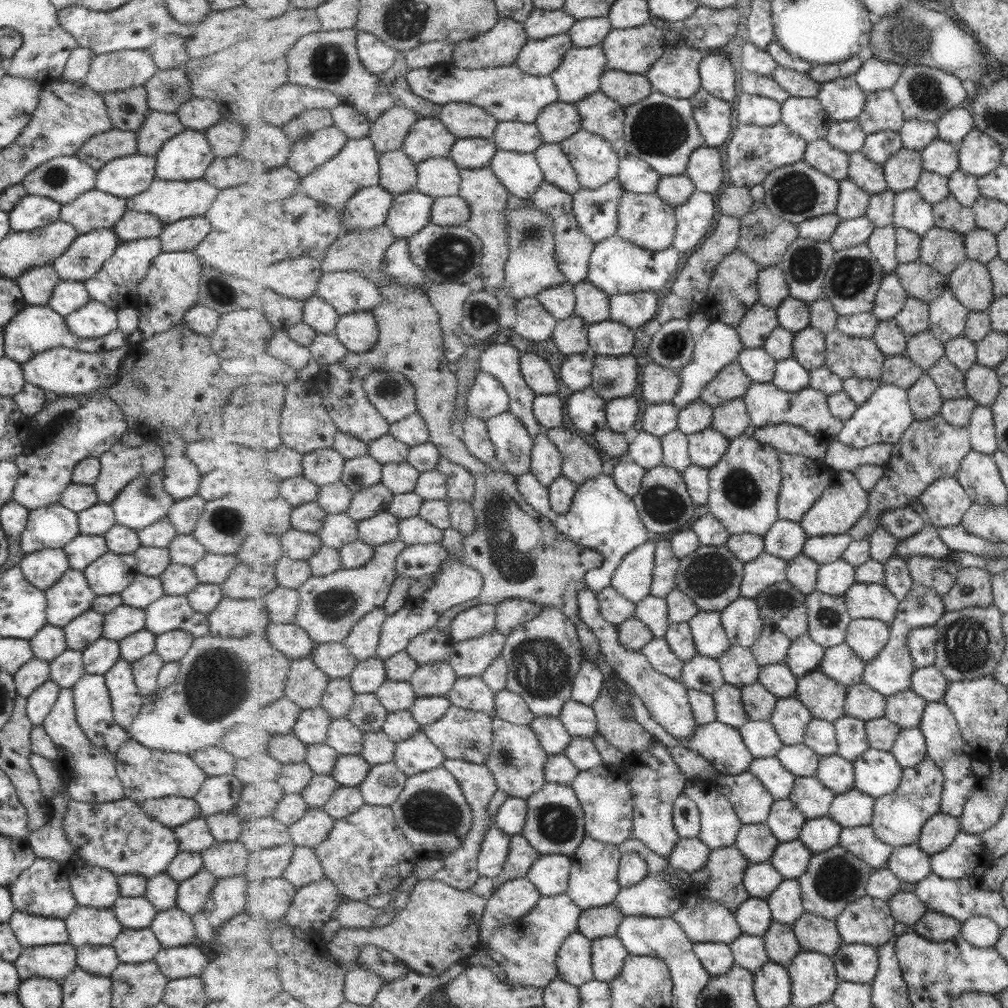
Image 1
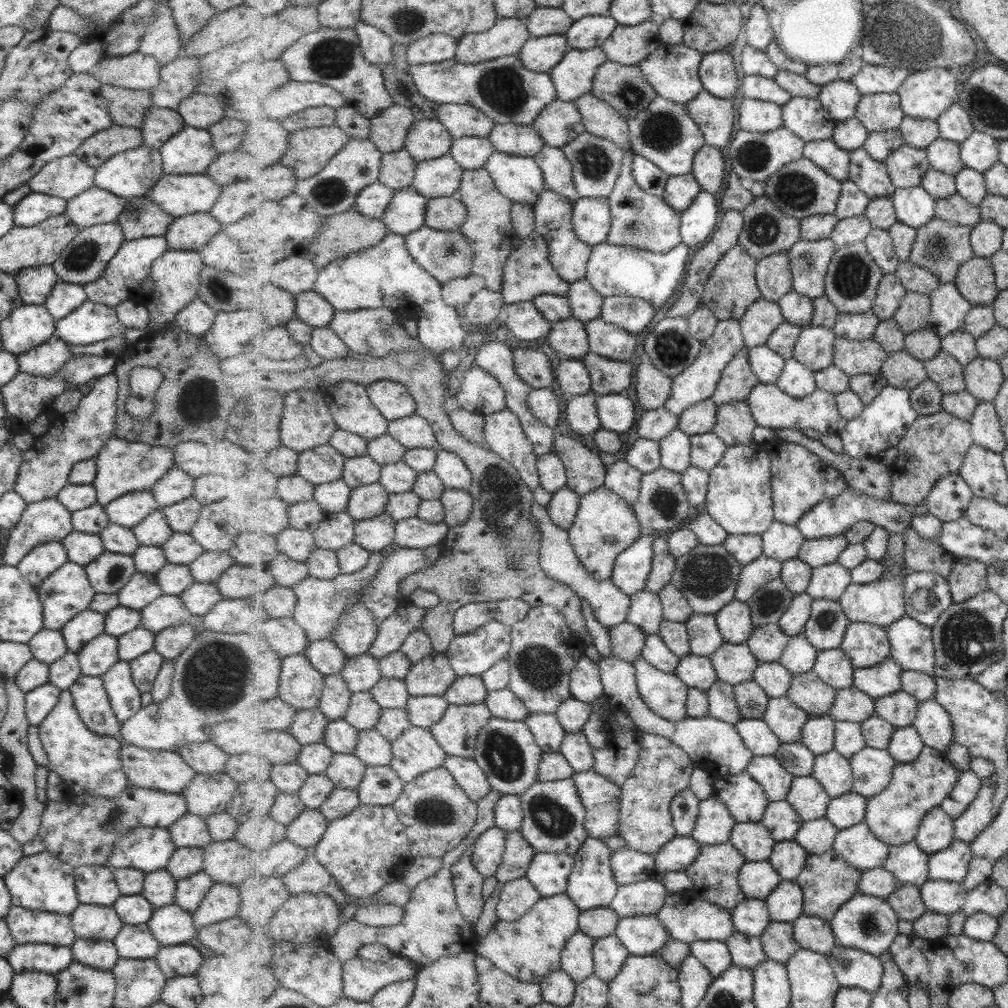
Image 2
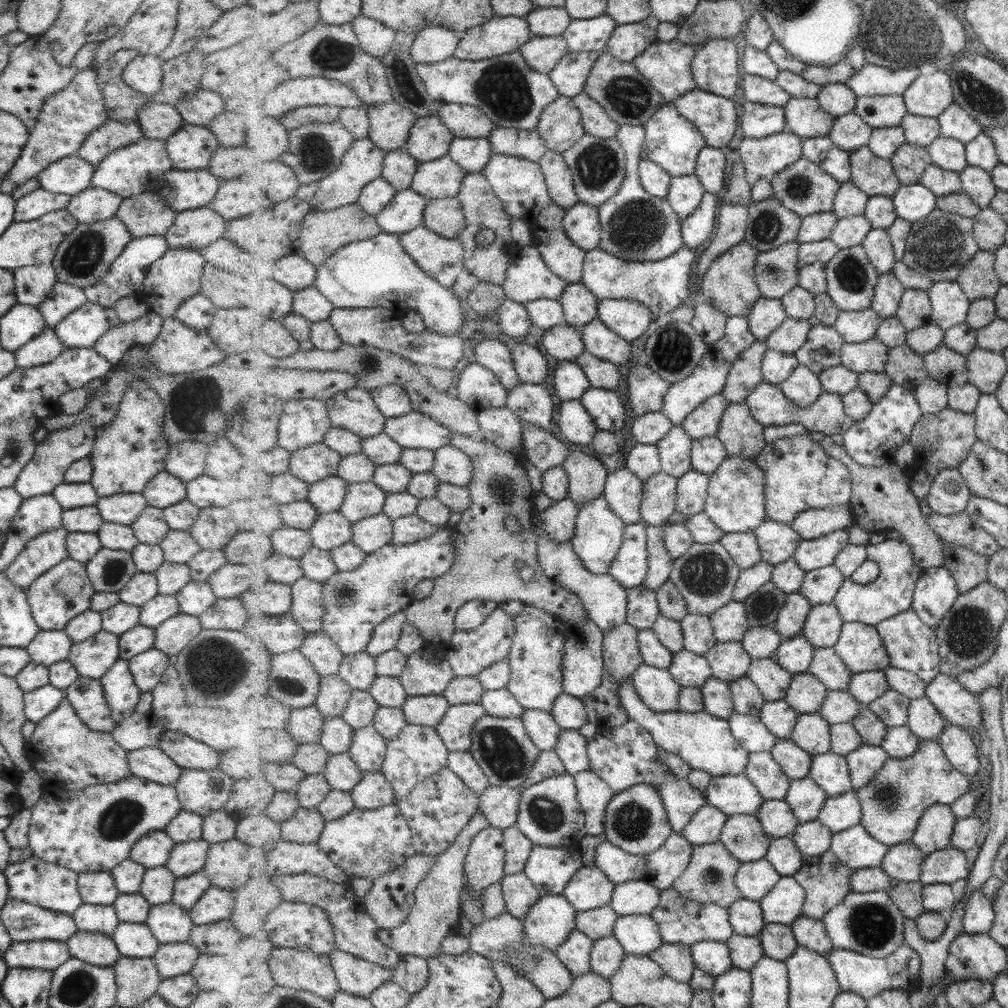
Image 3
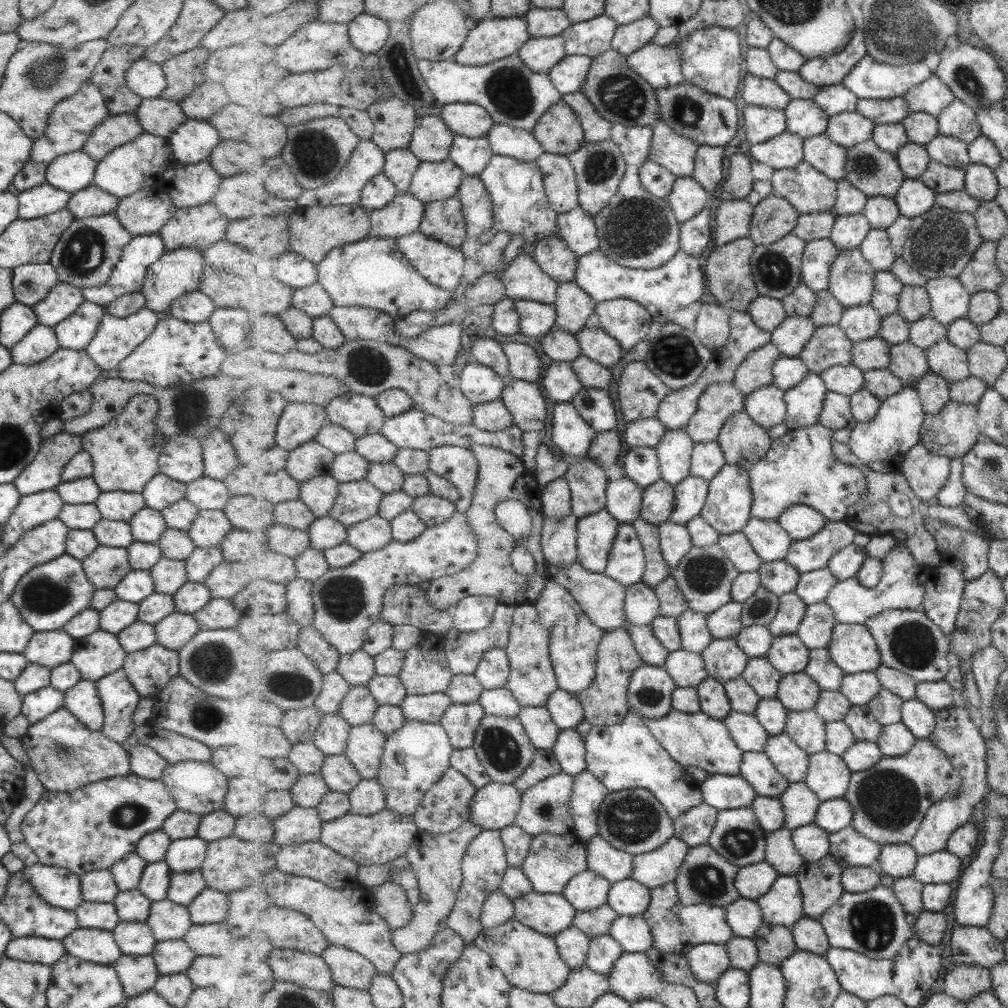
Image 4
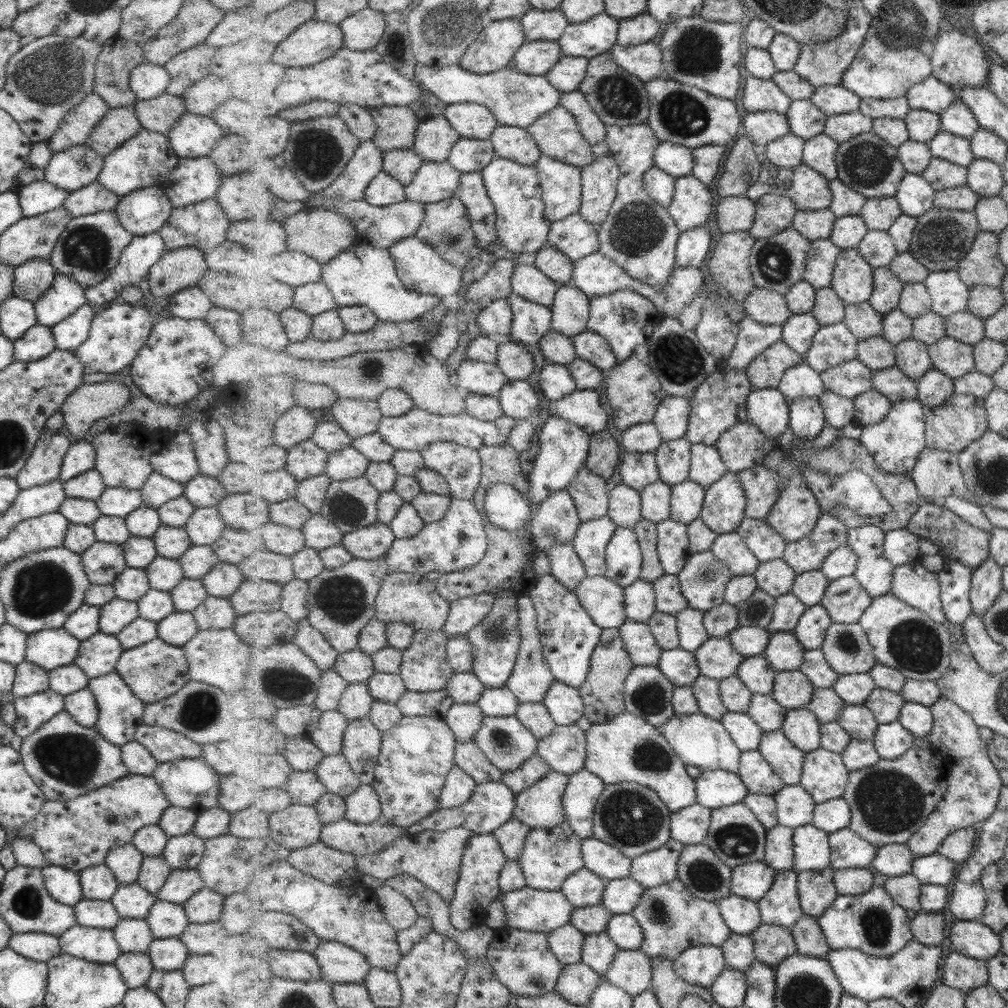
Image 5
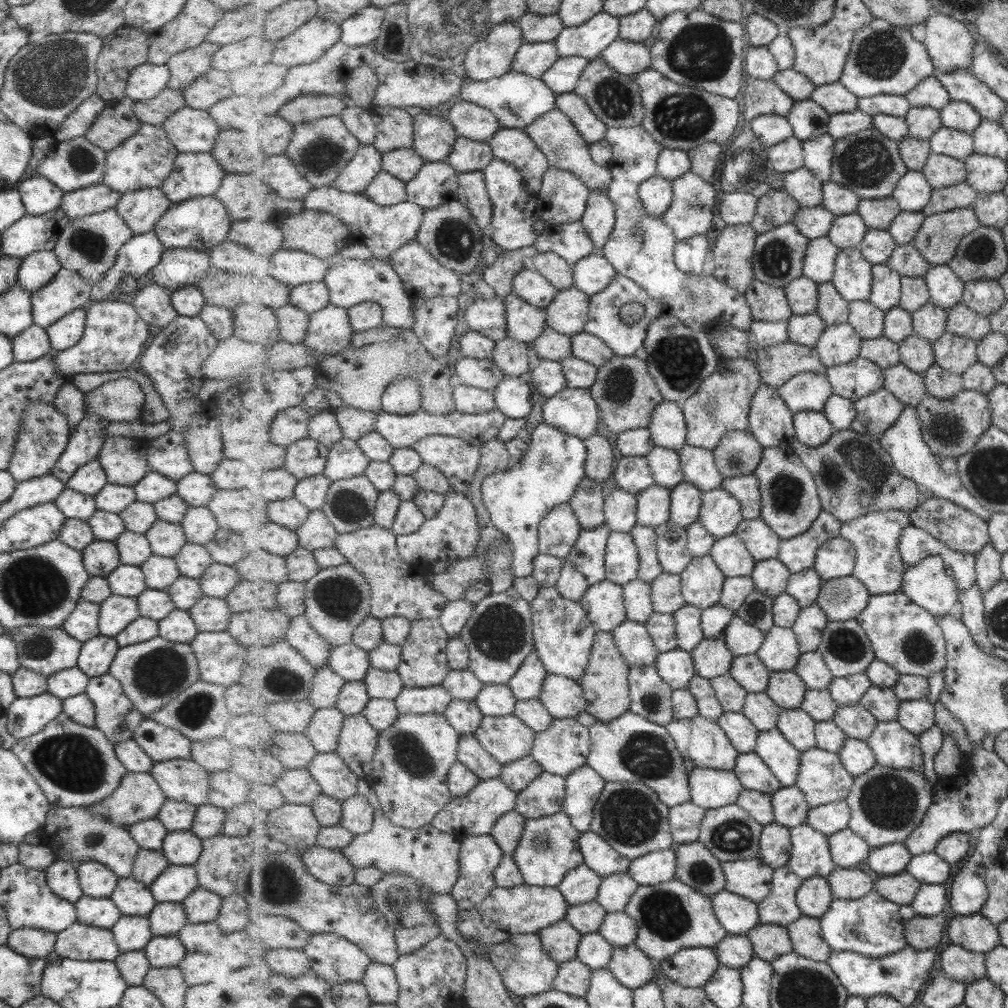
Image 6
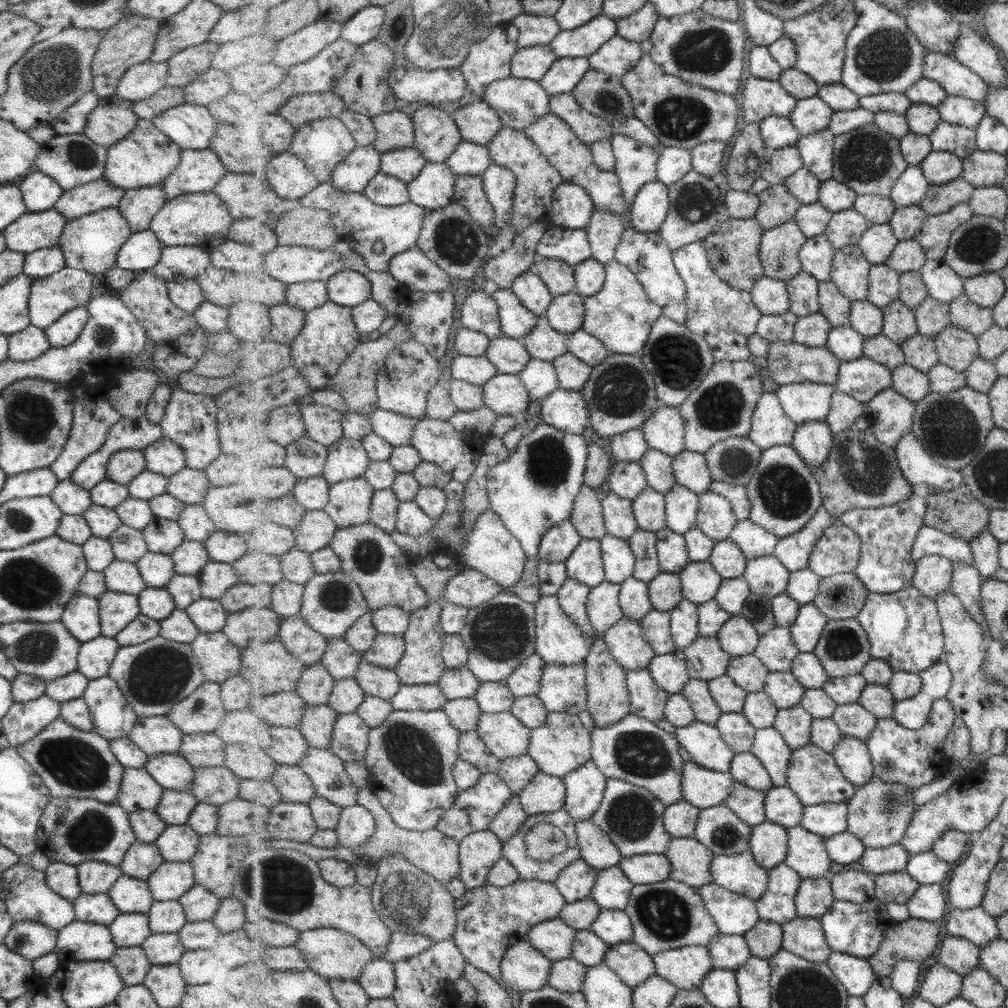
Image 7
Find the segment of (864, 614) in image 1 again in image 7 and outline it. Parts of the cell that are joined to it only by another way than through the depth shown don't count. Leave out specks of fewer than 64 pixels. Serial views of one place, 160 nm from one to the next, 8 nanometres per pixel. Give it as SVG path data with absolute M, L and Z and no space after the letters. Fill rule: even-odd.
M927 555L918 560L912 585L925 596L938 600L938 596L951 588L954 562L939 555ZM839 573L822 577L814 603L835 620L857 618L866 606L870 590L855 573Z

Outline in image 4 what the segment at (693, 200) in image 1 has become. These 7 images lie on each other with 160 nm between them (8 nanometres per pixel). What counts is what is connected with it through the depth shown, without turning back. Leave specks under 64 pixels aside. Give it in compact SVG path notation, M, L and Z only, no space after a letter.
M709 207L699 212L693 219L680 223L680 225L680 250L689 253L689 256L699 257L705 250L709 249L709 245L714 240L713 232L711 232Z

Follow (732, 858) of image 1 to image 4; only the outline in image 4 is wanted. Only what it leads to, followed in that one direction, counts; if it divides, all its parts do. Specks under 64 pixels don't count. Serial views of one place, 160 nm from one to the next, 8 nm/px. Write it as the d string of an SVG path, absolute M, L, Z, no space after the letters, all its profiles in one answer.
M710 844L690 847L683 867L679 869L676 885L679 891L678 904L709 903L726 908L742 896L736 887L736 877L740 868L727 861L724 856Z

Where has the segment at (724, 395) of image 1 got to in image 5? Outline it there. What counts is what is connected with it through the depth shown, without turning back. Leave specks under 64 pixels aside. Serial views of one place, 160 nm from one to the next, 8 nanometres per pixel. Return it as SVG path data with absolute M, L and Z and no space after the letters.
M779 341L763 351L747 368L753 390L778 389L785 371L806 362L806 355Z

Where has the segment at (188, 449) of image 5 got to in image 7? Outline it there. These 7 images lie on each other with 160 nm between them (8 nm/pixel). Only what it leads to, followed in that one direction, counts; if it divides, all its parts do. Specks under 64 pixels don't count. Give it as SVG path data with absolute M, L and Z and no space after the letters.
M158 438L141 450L145 459L145 470L169 478L185 468L181 447L172 440Z

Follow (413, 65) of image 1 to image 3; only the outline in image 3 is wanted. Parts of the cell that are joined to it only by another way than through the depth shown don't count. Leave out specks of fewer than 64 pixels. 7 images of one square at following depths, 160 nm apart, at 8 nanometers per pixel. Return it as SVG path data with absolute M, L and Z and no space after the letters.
M428 24L416 33L411 47L417 63L439 63L451 59L466 31L454 31L439 24Z

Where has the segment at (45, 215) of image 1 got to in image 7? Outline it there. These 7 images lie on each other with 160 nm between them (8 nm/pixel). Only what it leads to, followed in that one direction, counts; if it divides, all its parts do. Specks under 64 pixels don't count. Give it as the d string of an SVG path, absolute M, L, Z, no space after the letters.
M39 171L25 174L17 188L22 194L28 212L43 212L53 209L55 201L59 200L63 192L52 178Z

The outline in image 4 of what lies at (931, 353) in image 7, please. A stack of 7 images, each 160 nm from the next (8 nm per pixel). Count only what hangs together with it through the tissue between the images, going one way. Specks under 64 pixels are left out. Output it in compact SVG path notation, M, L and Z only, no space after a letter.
M910 340L892 345L891 364L888 369L900 378L905 387L917 390L919 382L930 372L926 351Z

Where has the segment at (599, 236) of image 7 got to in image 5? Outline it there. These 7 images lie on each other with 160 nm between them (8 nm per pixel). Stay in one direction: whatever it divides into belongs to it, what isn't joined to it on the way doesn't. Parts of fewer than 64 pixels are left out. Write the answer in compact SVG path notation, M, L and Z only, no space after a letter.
M613 154L594 157L593 162L582 169L582 207L585 220L599 228L610 215L618 195L622 172Z

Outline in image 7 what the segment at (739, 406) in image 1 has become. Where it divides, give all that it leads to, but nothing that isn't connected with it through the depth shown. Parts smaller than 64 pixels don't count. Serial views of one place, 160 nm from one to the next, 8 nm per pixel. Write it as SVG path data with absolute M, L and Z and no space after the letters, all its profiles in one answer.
M729 437L705 453L714 480L747 486L764 450L747 437Z

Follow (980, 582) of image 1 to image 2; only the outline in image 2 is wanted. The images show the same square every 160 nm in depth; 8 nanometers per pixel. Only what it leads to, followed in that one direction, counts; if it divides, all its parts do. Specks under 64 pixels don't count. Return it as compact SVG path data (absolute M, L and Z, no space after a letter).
M958 558L948 576L954 602L961 603L990 589L989 567L972 558Z

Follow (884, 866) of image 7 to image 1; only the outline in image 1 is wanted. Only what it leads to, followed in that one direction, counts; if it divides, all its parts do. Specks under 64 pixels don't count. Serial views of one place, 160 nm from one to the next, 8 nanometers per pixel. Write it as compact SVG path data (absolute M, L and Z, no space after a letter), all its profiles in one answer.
M917 843L896 846L887 868L899 879L917 884L933 874L932 855L925 852Z

